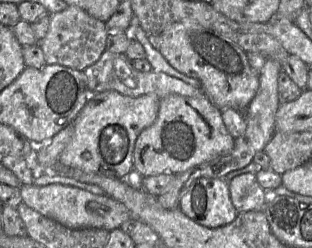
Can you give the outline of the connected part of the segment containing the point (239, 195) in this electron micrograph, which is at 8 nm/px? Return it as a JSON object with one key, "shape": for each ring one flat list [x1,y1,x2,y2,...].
{"shape":[[253,173,238,175,231,179,228,185,231,201,238,213,263,211,270,197]]}

